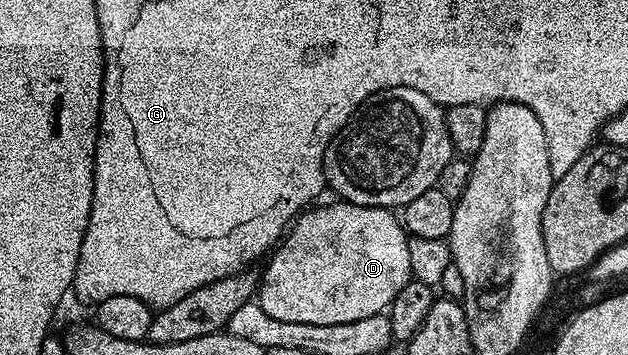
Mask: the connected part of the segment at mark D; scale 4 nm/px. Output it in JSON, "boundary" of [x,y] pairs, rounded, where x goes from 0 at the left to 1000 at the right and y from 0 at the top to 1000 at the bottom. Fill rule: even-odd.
{"boundary":[[[530,563],[521,580],[495,577],[482,589],[475,611],[468,617],[465,634],[457,645],[452,668],[441,685],[439,701],[428,718],[430,741],[424,749],[424,763],[416,763],[414,803],[408,820],[408,848],[417,862],[427,890],[443,904],[462,907],[465,915],[538,915],[561,913],[562,904],[578,901],[578,896],[594,885],[610,882],[626,851],[640,814],[656,792],[654,769],[654,673],[650,668],[646,639],[637,623],[635,606],[626,589],[613,580],[575,580],[565,569],[549,563]]]}

